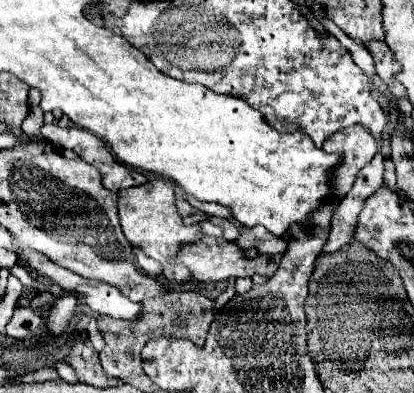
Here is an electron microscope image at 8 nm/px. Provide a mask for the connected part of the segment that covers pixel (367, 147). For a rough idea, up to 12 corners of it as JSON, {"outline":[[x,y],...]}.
{"outline":[[364,126],[332,134],[324,150],[344,154],[336,194],[350,192],[360,168],[378,152]]}

